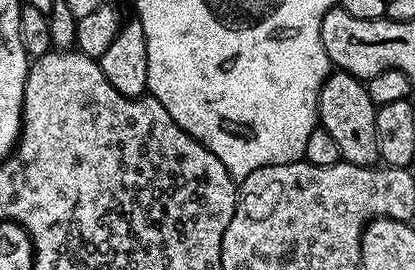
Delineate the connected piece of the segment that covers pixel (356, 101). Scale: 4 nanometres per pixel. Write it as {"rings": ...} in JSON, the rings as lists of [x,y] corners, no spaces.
{"rings":[[[339,69],[333,70],[329,74],[318,97],[318,123],[319,126],[326,129],[326,133],[330,133],[330,137],[334,137],[343,162],[363,167],[374,167],[381,162],[376,109],[376,103],[370,101],[367,86],[355,75]]]}

